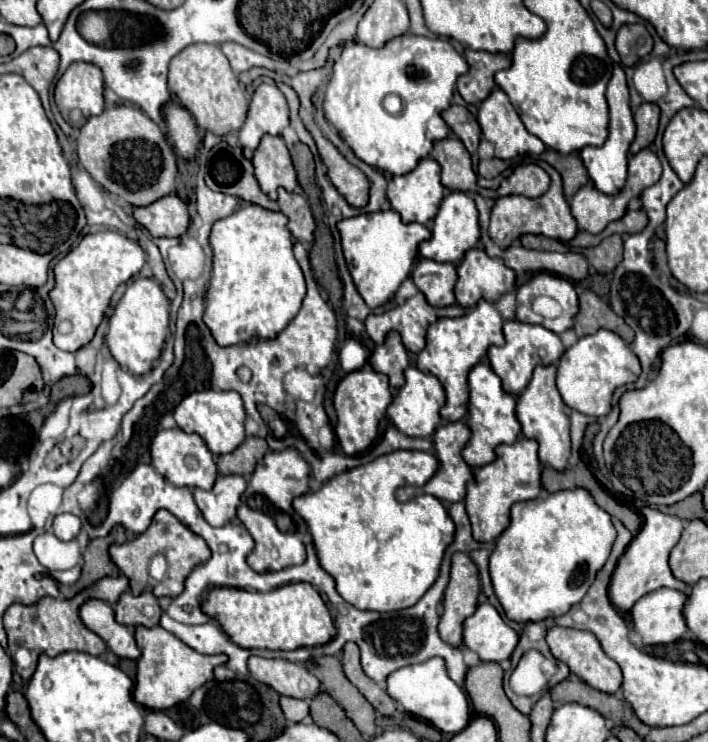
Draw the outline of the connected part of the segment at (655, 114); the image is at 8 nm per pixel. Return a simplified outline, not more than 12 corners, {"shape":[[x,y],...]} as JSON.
{"shape":[[641,103],[633,113],[637,135],[631,154],[649,147],[657,135],[659,107]]}

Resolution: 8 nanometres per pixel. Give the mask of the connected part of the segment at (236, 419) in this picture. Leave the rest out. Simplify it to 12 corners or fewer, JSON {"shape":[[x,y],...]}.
{"shape":[[199,391],[175,407],[215,455],[245,441],[235,391]]}

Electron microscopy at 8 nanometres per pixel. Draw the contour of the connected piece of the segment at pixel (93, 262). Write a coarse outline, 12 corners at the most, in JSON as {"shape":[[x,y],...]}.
{"shape":[[97,231],[53,267],[55,345],[93,339],[143,249]]}

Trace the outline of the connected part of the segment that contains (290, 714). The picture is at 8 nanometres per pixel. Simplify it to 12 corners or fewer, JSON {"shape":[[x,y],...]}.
{"shape":[[281,697],[281,709],[289,723],[309,717],[309,701]]}

